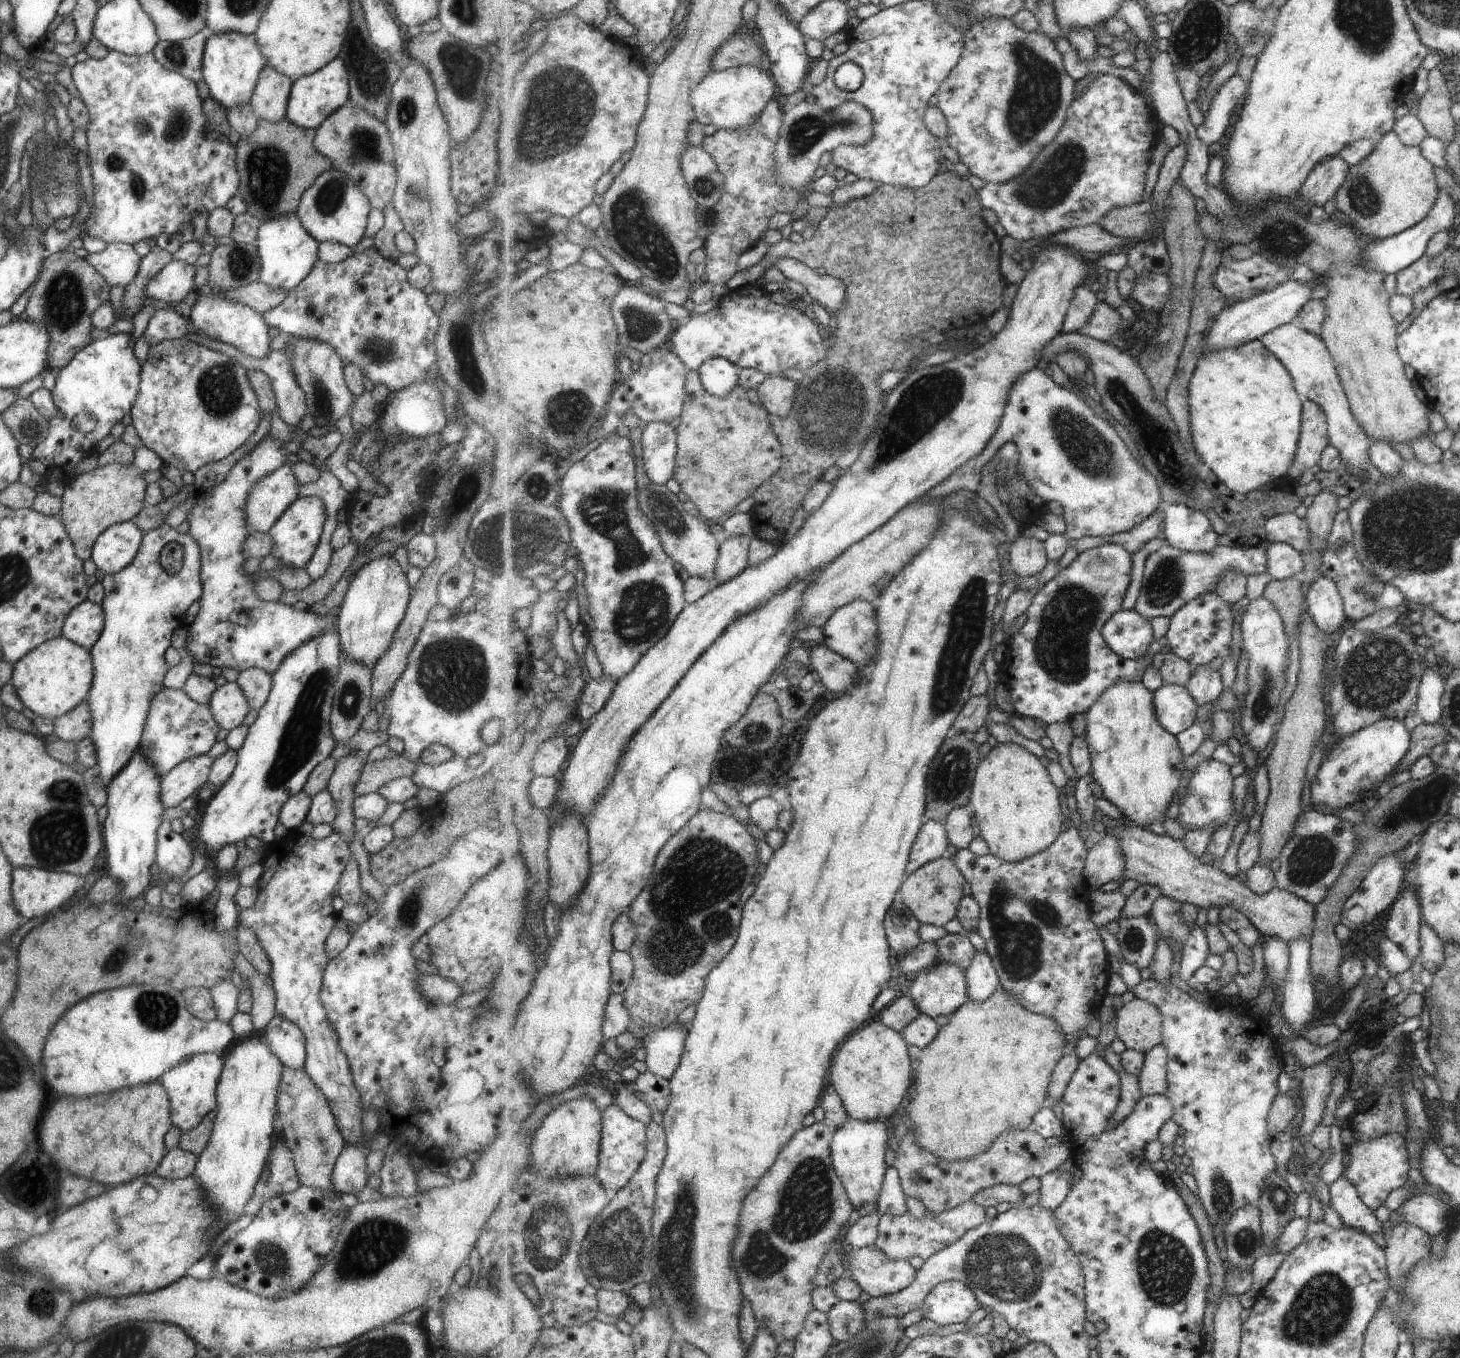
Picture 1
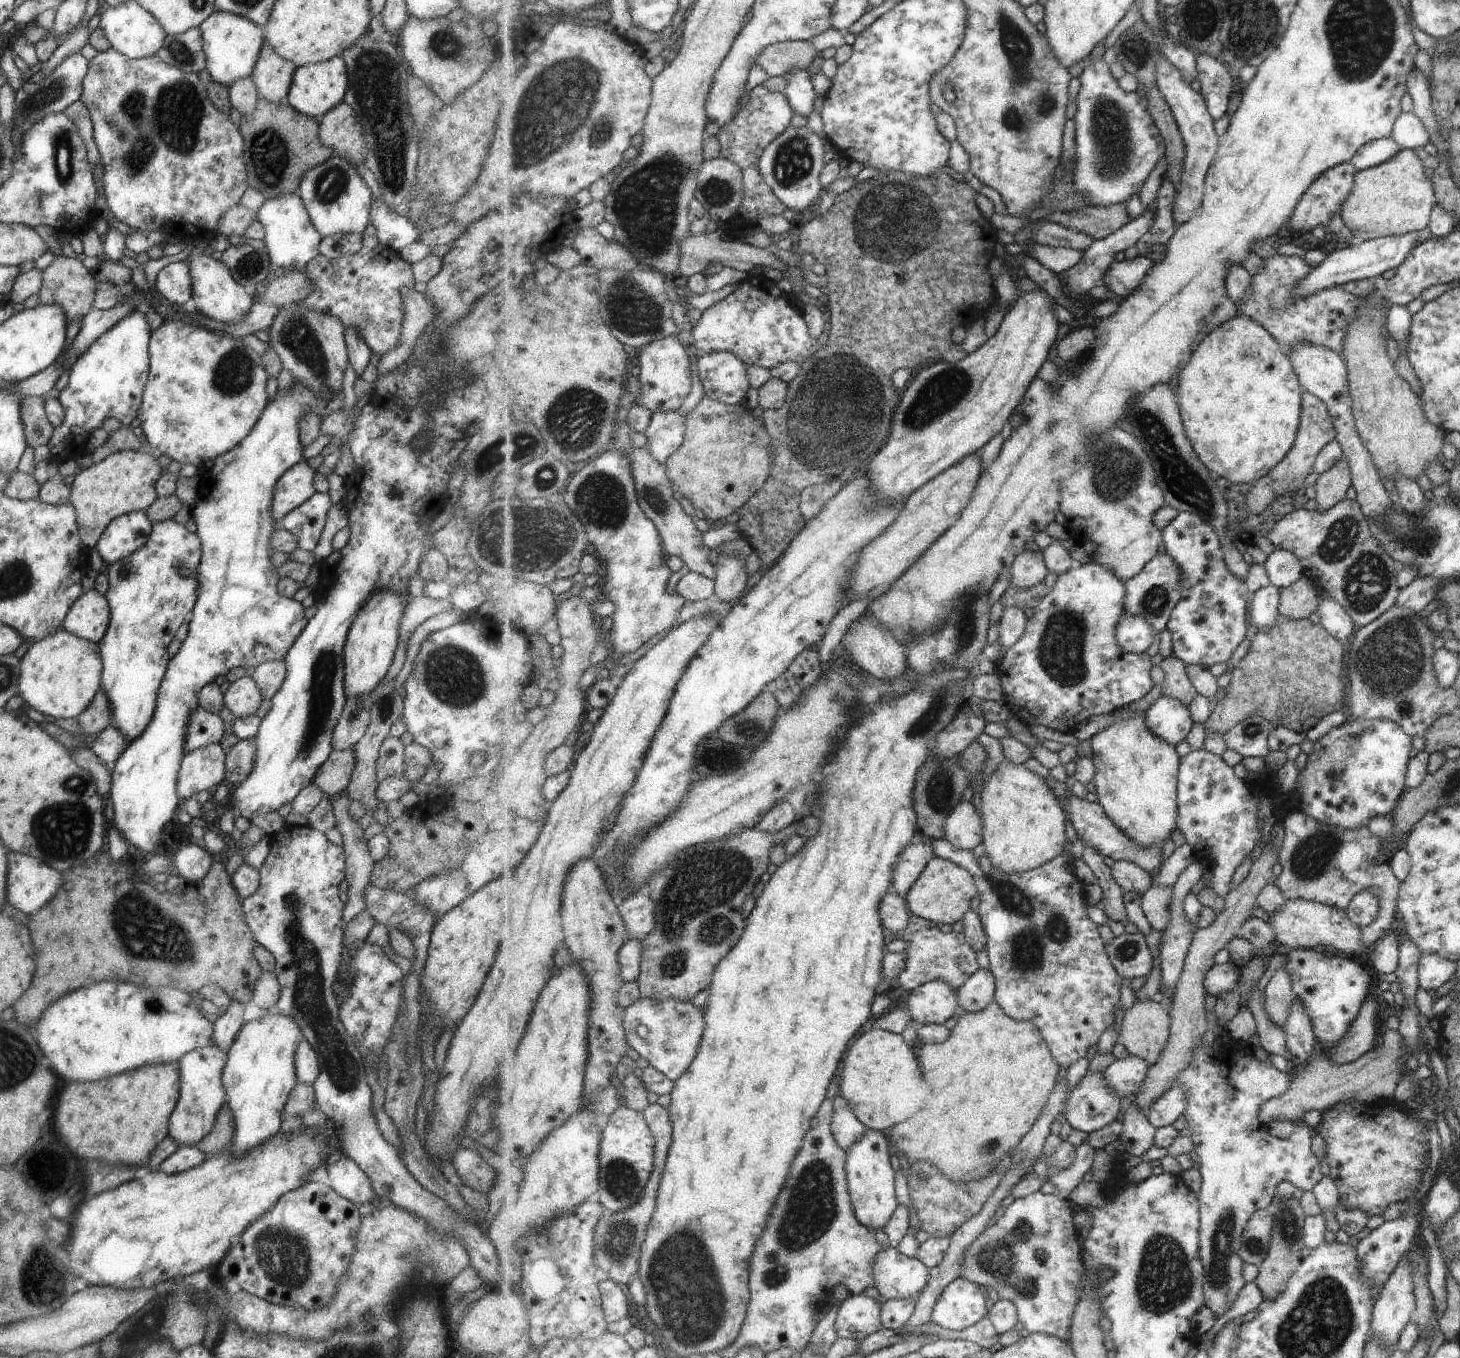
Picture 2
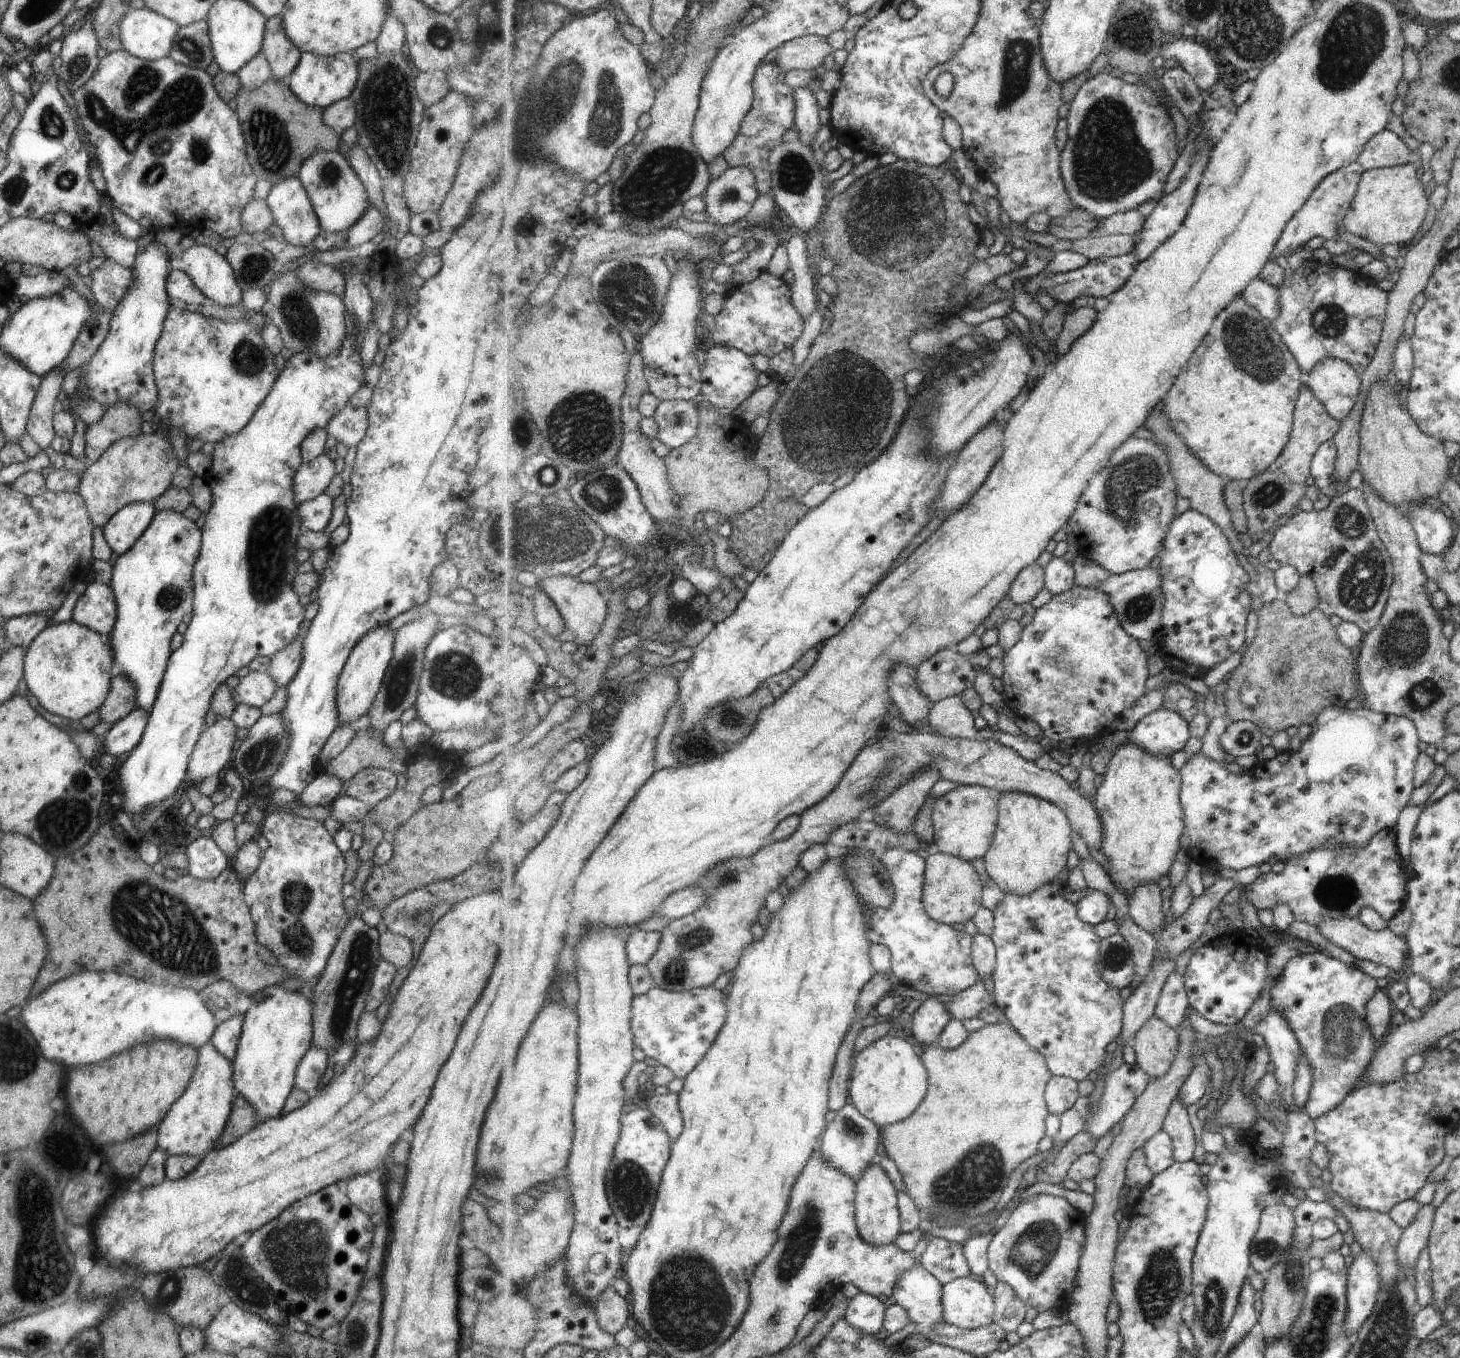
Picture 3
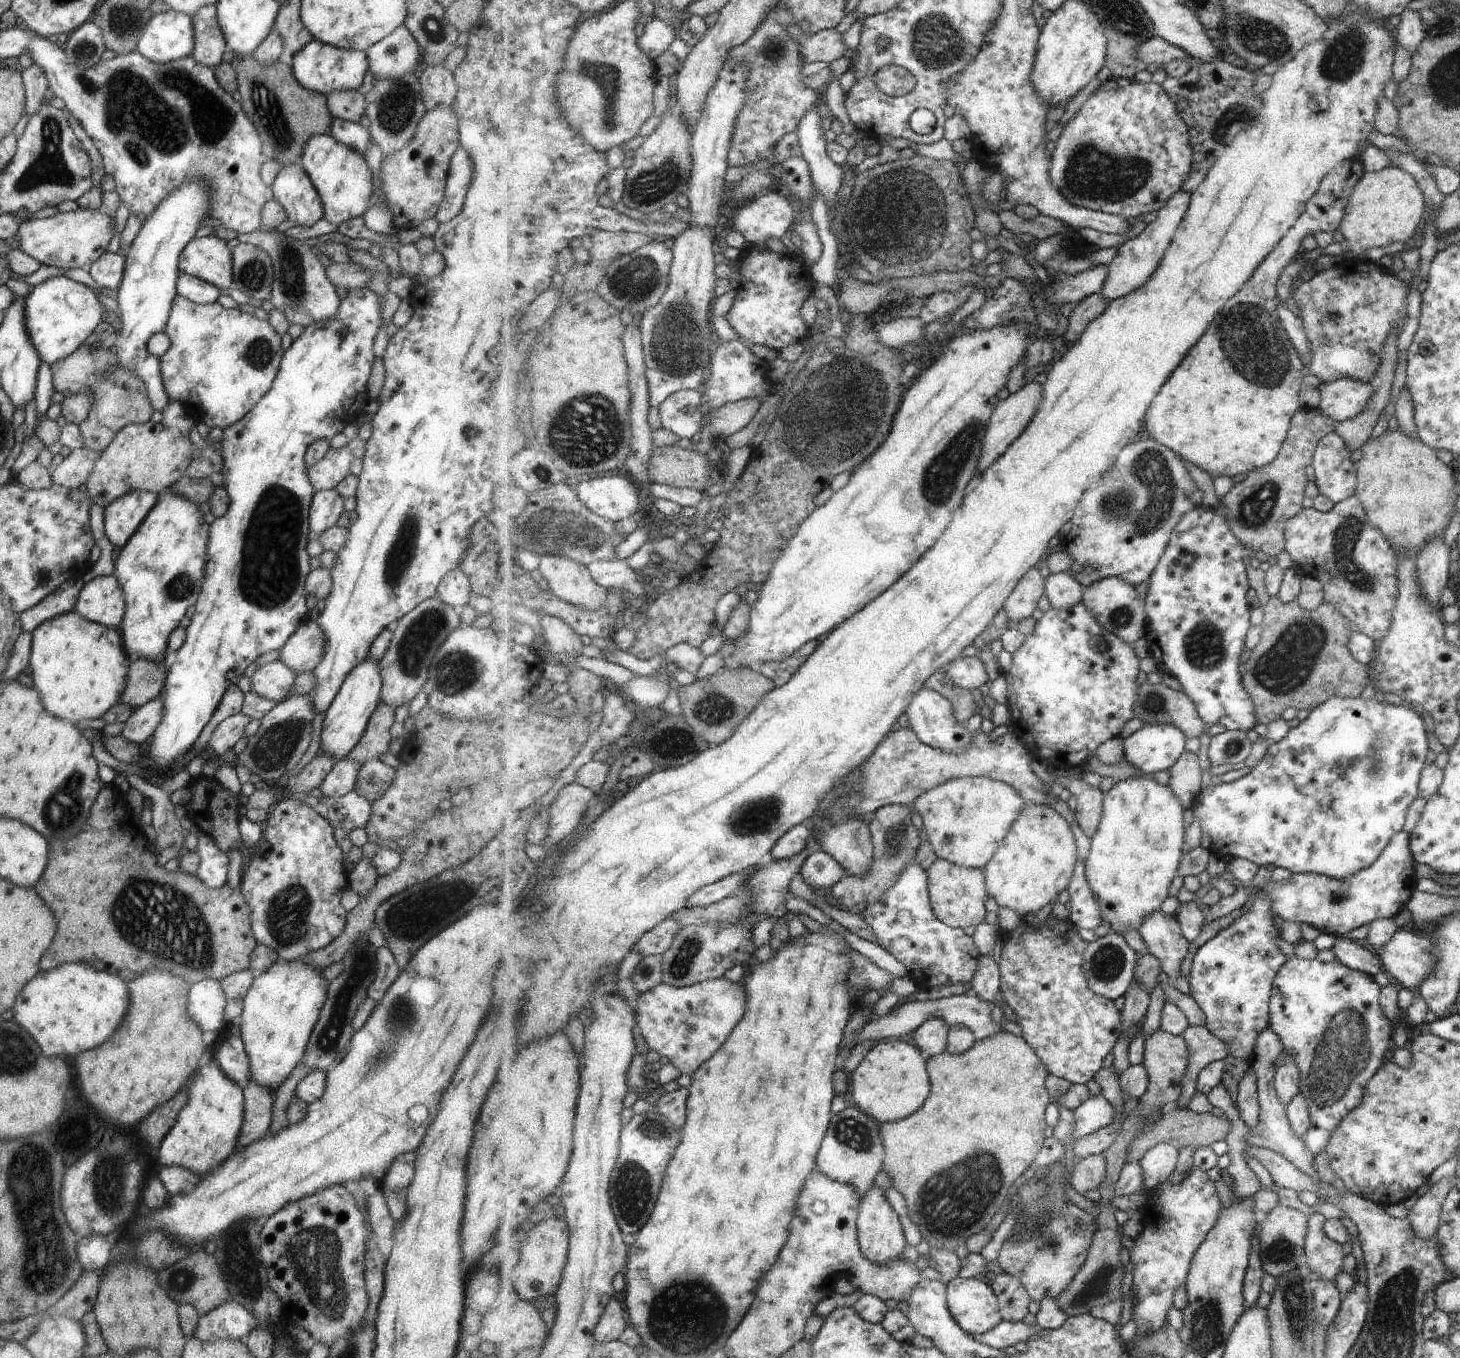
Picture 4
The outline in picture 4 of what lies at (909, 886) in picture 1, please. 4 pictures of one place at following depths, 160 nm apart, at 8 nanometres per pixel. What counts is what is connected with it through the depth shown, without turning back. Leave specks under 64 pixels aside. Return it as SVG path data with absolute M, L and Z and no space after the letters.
M945 859L937 862L928 870L929 892L932 907L937 918L948 923L953 928L967 928L967 926L980 925L985 921L987 914L987 900L991 897L988 893L988 884L984 869L974 869L959 866Z

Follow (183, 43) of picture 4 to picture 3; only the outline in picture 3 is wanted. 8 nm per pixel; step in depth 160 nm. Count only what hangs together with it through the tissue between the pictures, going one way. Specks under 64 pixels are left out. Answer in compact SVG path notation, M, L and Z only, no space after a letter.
M146 7L129 8L120 18L118 37L123 50L137 58L154 61L168 56L178 28L167 17Z

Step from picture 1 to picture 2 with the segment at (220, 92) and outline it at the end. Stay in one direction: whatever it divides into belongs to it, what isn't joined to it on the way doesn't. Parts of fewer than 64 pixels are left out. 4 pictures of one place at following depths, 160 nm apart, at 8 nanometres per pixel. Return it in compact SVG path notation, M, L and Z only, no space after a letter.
M214 10L198 24L202 36L202 49L205 55L205 68L210 80L229 86L238 78L252 74L258 52L264 41L262 25L256 25L248 18L225 11Z

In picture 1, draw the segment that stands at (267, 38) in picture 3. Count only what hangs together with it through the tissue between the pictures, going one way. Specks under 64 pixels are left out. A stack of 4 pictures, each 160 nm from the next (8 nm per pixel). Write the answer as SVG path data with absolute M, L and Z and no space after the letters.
M269 65L259 71L249 104L258 119L277 122L285 118L286 104L293 80Z

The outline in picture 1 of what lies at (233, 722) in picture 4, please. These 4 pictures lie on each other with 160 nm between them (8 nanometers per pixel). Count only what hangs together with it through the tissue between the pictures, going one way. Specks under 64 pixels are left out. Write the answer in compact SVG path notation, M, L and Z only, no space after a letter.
M207 753L186 758L160 776L159 798L164 808L174 807L206 785L212 765Z

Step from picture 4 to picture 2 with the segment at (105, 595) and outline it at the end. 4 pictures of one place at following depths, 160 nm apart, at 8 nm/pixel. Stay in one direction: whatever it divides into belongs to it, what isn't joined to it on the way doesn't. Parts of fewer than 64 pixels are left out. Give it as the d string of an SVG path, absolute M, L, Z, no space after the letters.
M92 589L82 592L69 607L61 622L61 628L82 638L98 643L108 625L108 602Z

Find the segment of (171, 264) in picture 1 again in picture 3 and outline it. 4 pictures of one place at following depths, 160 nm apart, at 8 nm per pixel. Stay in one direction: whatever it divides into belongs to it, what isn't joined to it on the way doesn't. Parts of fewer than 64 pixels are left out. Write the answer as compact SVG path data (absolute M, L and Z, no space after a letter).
M172 268L168 272L165 288L169 300L176 303L195 306L211 304L183 271Z

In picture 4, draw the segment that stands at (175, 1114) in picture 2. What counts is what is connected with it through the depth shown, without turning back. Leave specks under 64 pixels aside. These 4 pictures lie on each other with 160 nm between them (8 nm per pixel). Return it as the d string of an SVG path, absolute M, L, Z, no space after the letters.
M210 1054L206 1056L193 1074L186 1103L158 1146L156 1162L165 1167L189 1169L201 1178L234 1152L243 1118L243 1103L242 1088L223 1074Z

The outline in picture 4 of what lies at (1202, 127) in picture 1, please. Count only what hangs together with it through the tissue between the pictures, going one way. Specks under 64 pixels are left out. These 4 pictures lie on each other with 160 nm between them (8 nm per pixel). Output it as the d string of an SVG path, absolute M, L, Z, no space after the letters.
M1159 35L1143 40L1136 48L1134 55L1146 64L1164 66L1177 59L1188 62L1193 69L1203 64L1200 60L1194 59L1189 53L1186 53L1182 48L1167 42L1167 40Z

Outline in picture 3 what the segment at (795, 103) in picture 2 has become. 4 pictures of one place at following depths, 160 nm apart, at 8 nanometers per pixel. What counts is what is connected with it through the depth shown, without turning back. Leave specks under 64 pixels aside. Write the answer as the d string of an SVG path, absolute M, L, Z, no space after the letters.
M814 86L799 87L794 89L796 102L796 124L799 129L799 140L811 146L815 142L817 132L821 130L821 120L819 120L819 102L813 92Z

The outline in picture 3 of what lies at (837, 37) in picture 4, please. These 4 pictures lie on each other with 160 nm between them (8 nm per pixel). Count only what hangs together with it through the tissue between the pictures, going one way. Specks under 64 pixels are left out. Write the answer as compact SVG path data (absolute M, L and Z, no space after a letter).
M807 35L786 42L777 53L775 61L787 72L792 70L815 70L835 50L827 37Z

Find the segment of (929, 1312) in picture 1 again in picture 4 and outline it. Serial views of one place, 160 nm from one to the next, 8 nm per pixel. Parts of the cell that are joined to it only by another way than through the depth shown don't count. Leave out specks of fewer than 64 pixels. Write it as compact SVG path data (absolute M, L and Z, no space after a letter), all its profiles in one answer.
M981 1276L968 1279L957 1277L947 1286L949 1308L966 1333L981 1338L984 1334L994 1331L1005 1321L1000 1314L1000 1299L997 1298L996 1291L986 1282L981 1282Z

